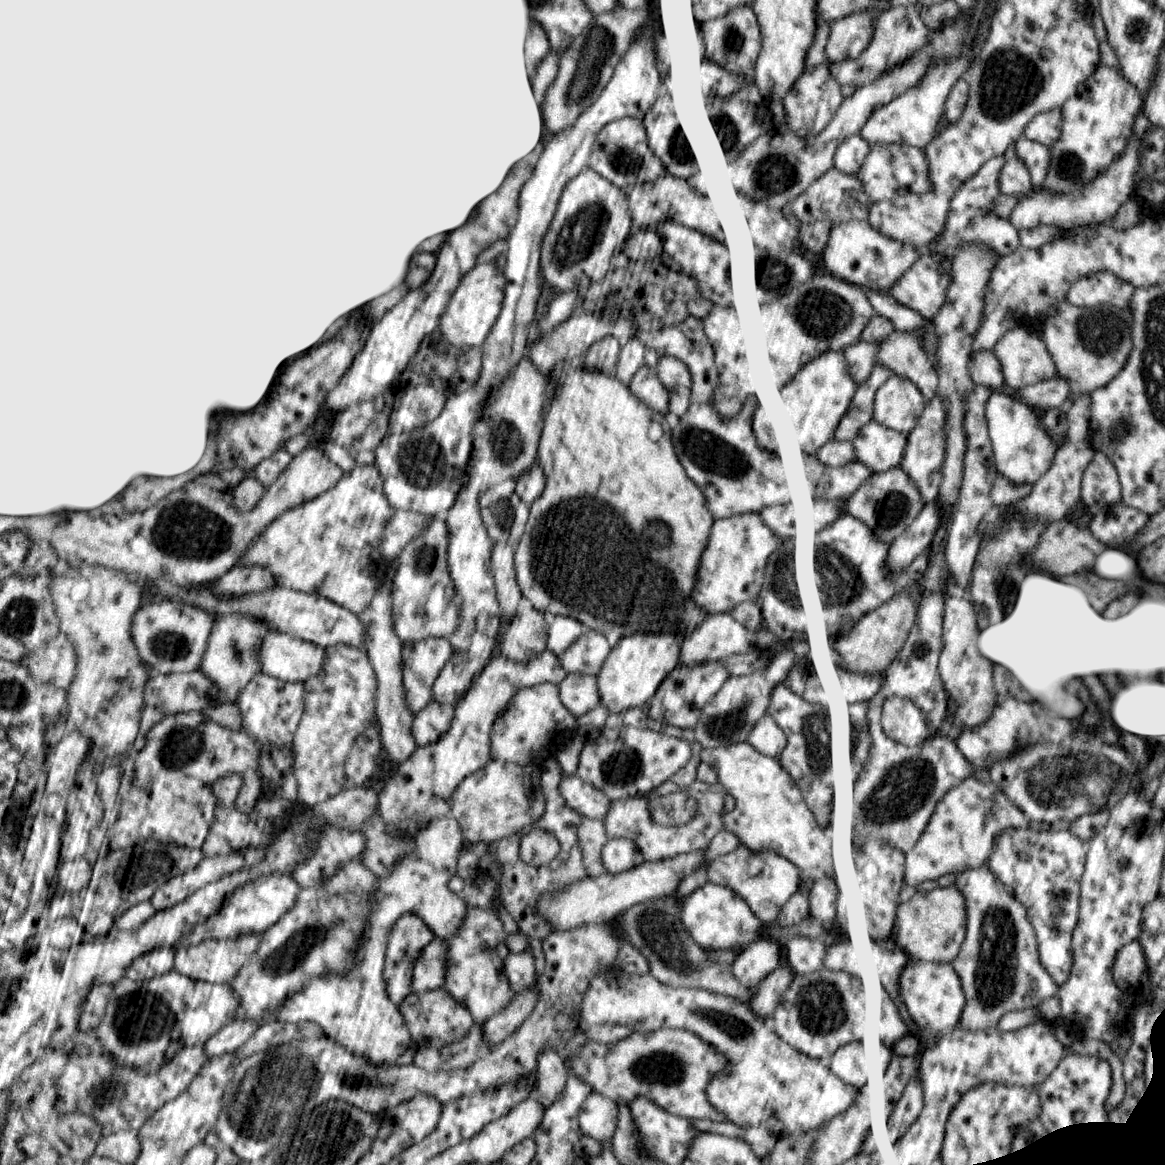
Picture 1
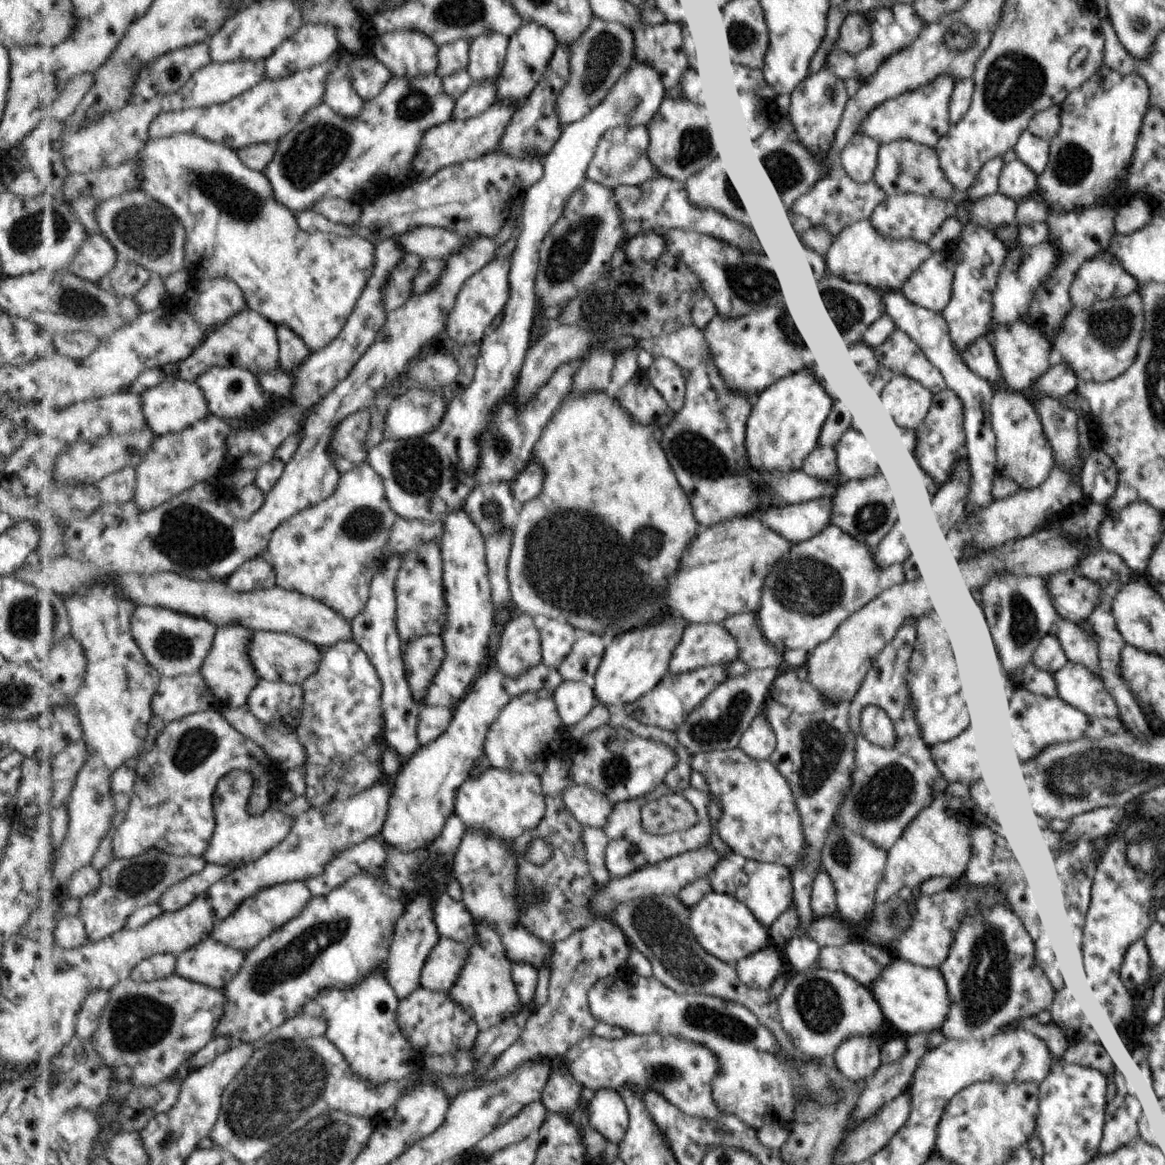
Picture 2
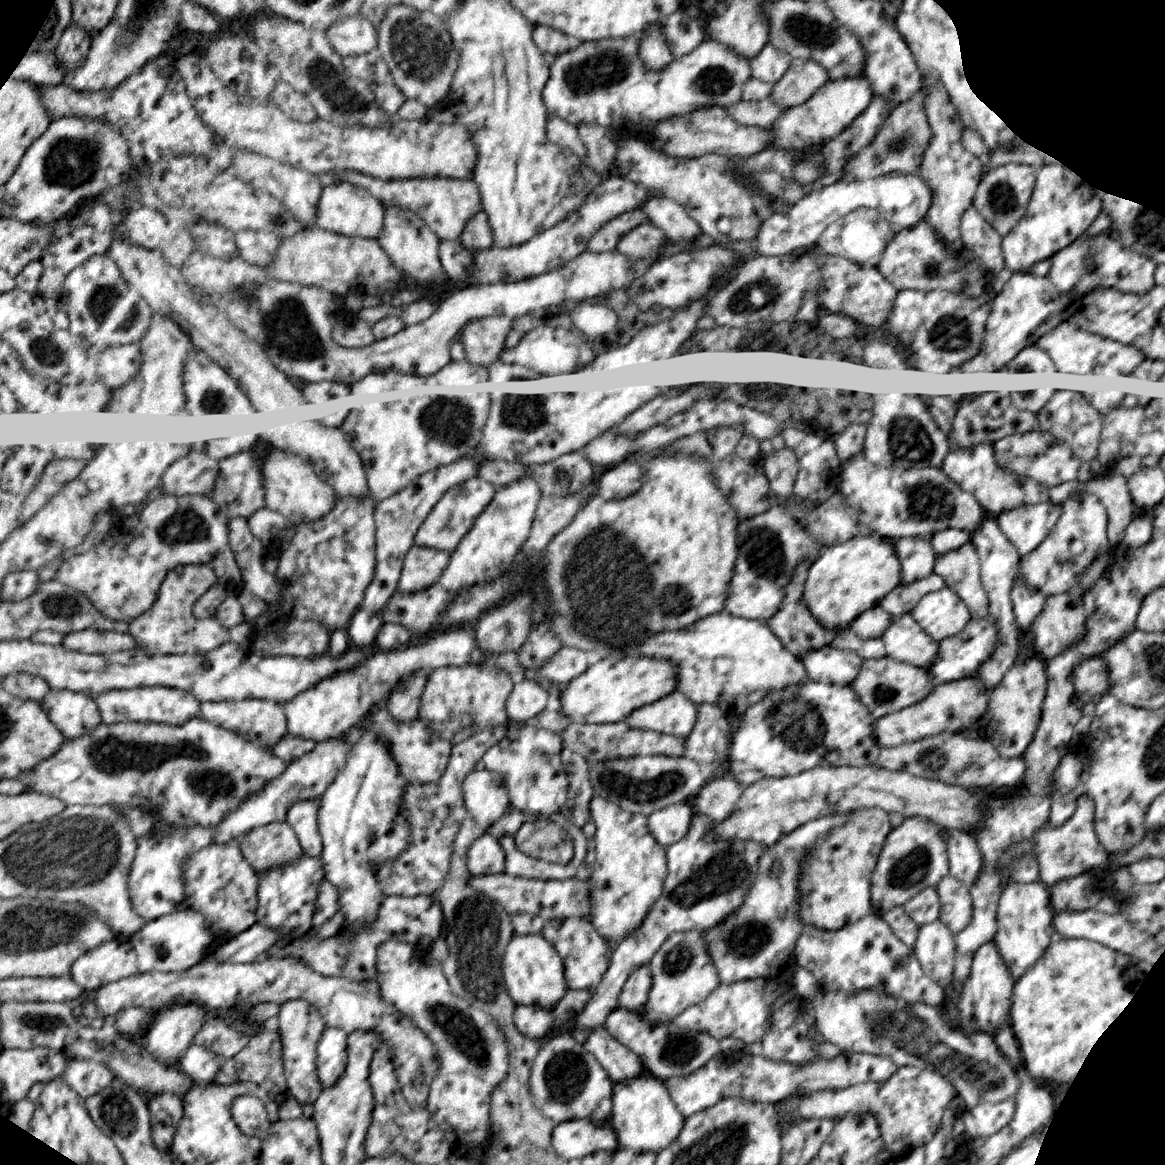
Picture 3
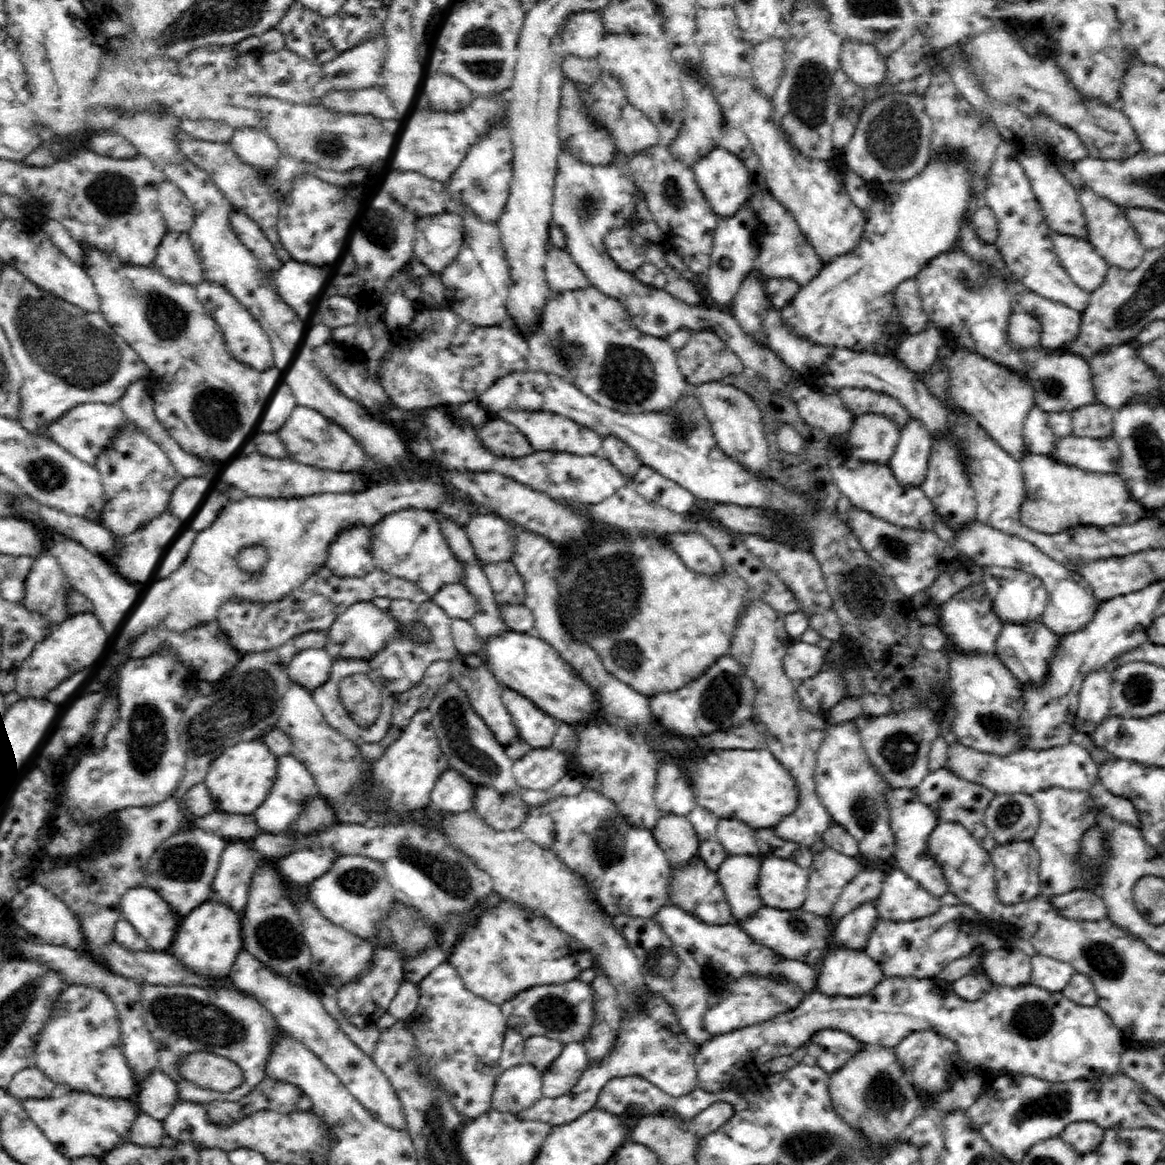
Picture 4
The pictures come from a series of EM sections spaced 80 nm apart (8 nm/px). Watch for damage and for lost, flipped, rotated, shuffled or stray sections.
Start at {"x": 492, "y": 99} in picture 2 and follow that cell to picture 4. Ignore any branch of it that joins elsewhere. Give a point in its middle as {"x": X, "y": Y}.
{"x": 1039, "y": 441}

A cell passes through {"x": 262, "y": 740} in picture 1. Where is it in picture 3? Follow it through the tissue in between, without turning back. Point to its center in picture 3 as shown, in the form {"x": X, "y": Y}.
{"x": 275, "y": 533}

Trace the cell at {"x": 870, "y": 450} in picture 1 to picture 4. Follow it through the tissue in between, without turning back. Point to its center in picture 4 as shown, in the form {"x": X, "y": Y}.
{"x": 737, "y": 874}

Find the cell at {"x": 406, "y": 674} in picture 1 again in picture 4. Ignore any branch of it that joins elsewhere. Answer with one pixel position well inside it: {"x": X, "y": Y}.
{"x": 500, "y": 440}

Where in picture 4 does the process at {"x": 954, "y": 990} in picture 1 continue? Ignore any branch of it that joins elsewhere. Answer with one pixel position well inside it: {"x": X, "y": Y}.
{"x": 206, "y": 941}

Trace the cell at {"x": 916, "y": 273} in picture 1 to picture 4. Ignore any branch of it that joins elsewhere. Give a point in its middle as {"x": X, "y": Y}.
{"x": 900, "y": 900}

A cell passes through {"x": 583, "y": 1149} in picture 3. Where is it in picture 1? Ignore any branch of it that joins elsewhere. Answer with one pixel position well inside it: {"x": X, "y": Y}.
{"x": 856, "y": 1063}

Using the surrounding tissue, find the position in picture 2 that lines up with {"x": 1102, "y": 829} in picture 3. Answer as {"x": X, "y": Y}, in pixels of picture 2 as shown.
{"x": 1162, "y": 498}

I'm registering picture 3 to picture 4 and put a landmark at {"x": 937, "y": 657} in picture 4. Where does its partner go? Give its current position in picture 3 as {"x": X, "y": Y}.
{"x": 860, "y": 336}

